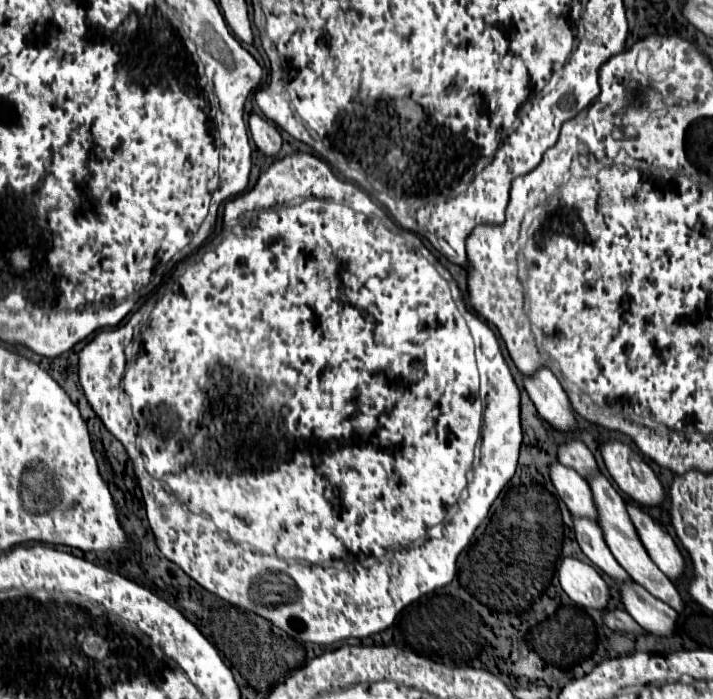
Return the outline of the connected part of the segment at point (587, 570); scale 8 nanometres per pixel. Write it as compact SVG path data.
M563 558L559 566L559 580L565 594L587 608L605 610L607 606L607 584L599 572L577 558Z

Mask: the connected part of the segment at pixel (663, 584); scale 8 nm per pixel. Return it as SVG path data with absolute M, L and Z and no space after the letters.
M597 470L591 478L589 478L589 488L593 492L593 502L595 502L595 508L597 508L597 522L603 530L603 538L609 546L609 550L613 552L613 556L617 558L617 562L627 570L627 574L639 582L641 586L645 586L653 596L661 598L663 602L667 602L671 608L675 608L677 612L683 610L683 600L677 592L677 588L673 586L673 582L655 566L655 562L651 562L647 550L643 548L629 516L627 516L627 510L625 510L625 500L621 498L621 494L611 486L611 482Z

